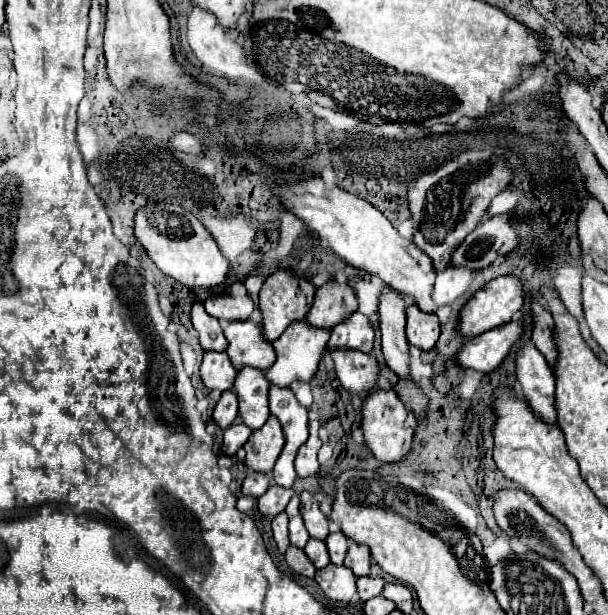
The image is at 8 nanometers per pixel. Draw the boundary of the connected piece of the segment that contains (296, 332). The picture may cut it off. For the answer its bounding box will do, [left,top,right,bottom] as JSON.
[266,321,330,387]

